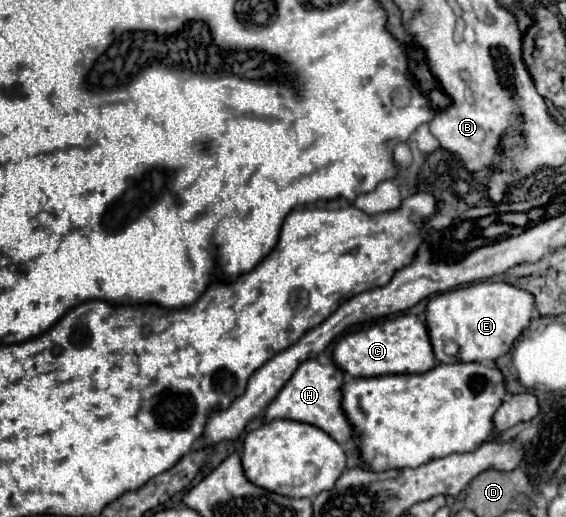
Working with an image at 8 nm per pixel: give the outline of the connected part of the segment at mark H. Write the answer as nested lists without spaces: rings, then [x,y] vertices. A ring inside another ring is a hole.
[[[304,360],[296,372],[292,374],[292,378],[284,384],[284,388],[278,392],[278,396],[270,402],[270,406],[266,408],[264,414],[264,422],[276,420],[276,418],[286,418],[286,420],[296,420],[296,422],[306,422],[312,424],[320,430],[324,430],[330,438],[334,438],[336,442],[348,442],[352,440],[352,428],[344,416],[344,412],[340,410],[340,388],[342,388],[344,380],[342,380],[342,370],[334,364],[318,364],[318,360]]]

